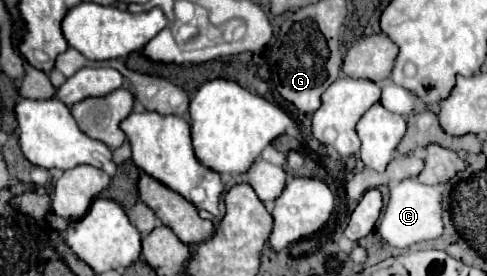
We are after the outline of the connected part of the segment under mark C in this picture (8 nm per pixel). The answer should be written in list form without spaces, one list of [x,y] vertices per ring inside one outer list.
[[[404,179],[400,183],[390,185],[390,201],[382,219],[378,221],[380,237],[398,249],[406,249],[414,243],[436,239],[444,233],[444,207],[442,207],[442,193],[436,187],[424,185],[416,179]]]

